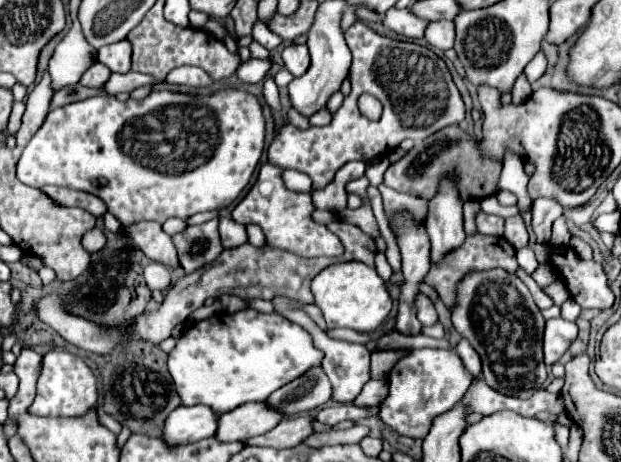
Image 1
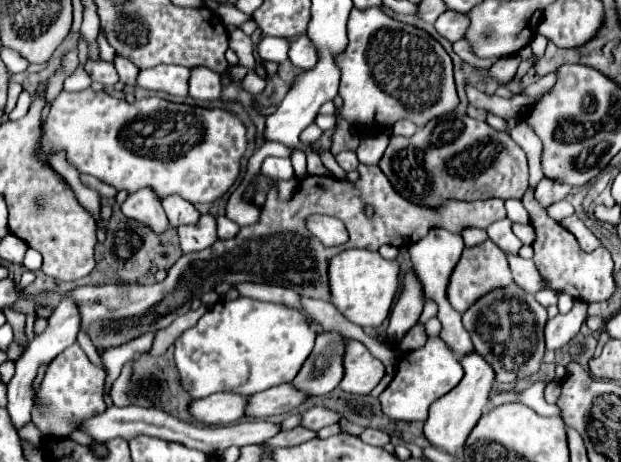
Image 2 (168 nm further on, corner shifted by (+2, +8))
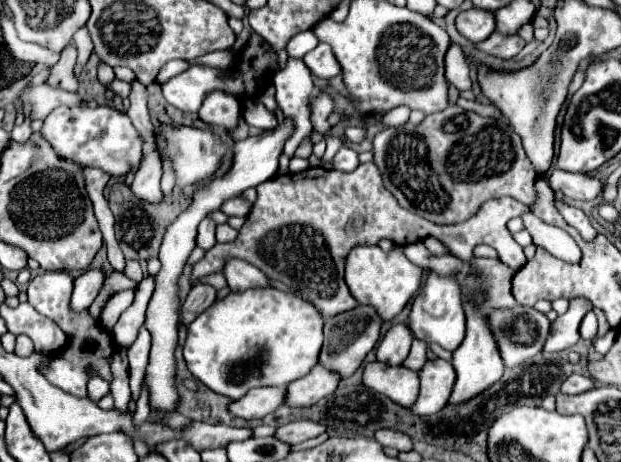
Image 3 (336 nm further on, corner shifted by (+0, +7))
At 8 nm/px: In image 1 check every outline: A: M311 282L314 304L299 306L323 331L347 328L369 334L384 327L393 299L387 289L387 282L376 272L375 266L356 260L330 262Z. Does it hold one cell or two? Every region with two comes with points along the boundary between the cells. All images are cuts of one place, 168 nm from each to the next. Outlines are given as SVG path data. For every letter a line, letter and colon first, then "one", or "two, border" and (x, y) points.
A: two, border (314, 304), (321, 311), (325, 325), (329, 329)

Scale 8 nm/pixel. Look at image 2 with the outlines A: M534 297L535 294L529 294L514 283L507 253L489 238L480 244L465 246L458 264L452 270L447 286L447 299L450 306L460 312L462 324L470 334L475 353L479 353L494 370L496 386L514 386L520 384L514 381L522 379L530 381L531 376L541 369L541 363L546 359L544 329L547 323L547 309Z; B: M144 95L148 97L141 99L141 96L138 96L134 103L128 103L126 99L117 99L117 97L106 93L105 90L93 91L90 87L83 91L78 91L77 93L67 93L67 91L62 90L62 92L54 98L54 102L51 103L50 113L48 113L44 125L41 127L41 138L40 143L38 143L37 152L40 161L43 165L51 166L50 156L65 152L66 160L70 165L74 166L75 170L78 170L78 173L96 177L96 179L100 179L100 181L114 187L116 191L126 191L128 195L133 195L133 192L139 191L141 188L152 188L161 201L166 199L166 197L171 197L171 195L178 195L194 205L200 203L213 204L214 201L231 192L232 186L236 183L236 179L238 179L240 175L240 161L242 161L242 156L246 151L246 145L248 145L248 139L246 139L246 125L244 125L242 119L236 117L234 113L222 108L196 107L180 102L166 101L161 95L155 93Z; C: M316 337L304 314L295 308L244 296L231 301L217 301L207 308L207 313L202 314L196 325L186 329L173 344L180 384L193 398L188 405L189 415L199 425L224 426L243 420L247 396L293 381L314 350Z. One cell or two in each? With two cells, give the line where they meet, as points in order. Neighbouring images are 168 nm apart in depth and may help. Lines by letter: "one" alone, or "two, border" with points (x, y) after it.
A: two, border (513, 283), (507, 286), (496, 287), (482, 294), (461, 314)
B: one
C: two, border (246, 396), (231, 391), (214, 391), (211, 394), (193, 399)

